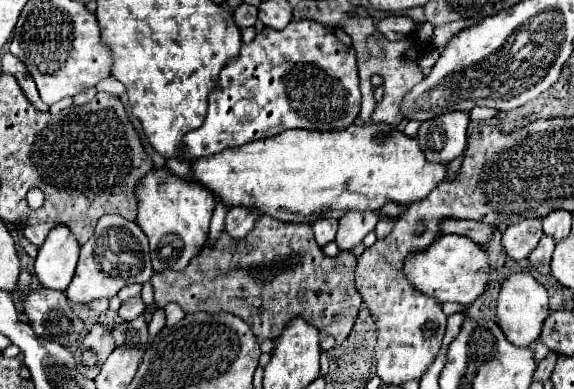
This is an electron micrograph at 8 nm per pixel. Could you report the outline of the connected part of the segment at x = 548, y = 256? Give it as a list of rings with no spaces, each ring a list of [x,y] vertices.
[[[542,235],[538,247],[528,255],[530,265],[532,265],[536,271],[544,273],[544,275],[550,273],[550,261],[552,261],[552,251],[554,251],[554,247],[556,247],[554,239],[548,237],[548,235]]]

